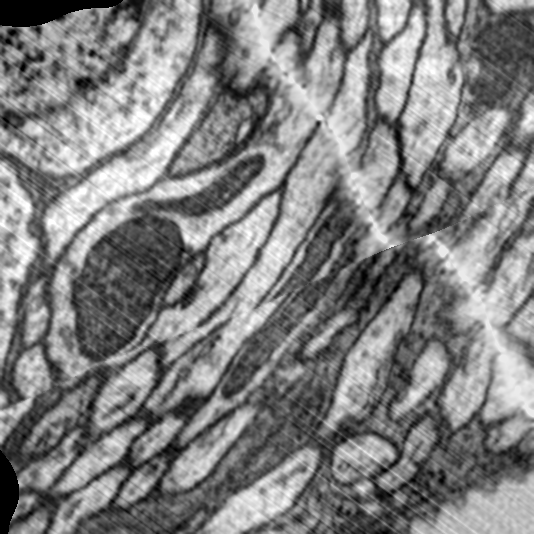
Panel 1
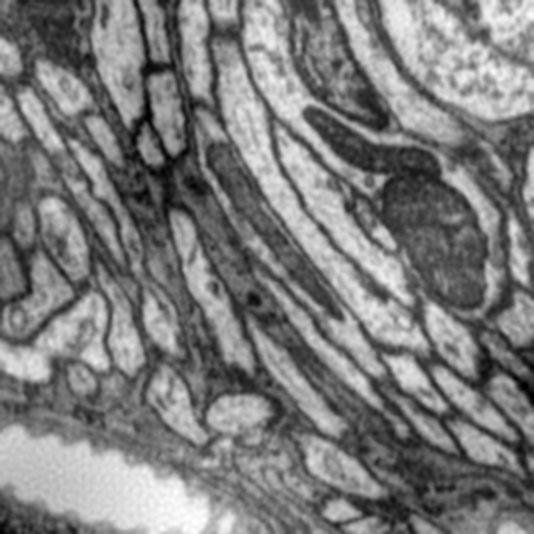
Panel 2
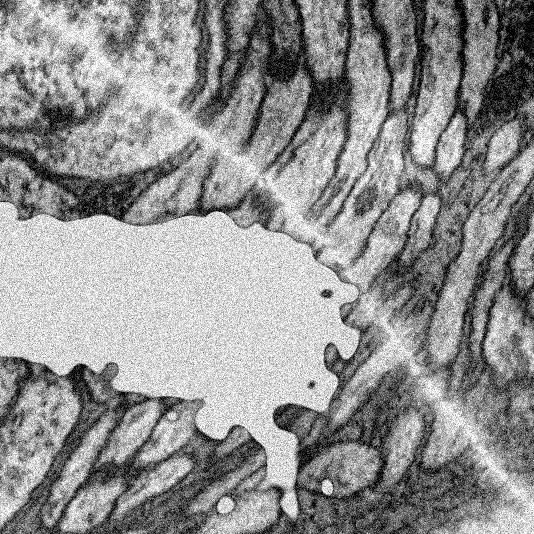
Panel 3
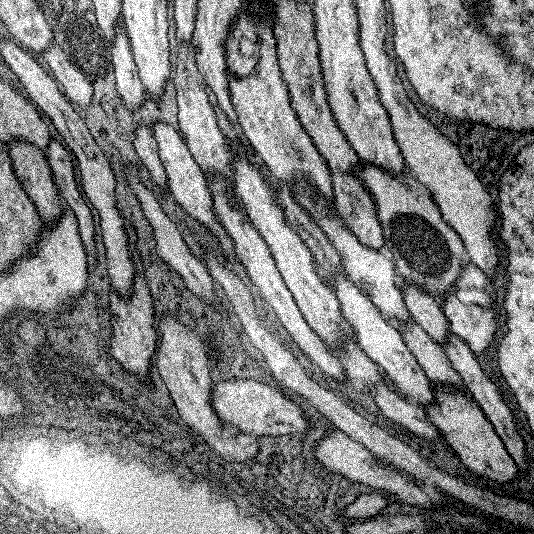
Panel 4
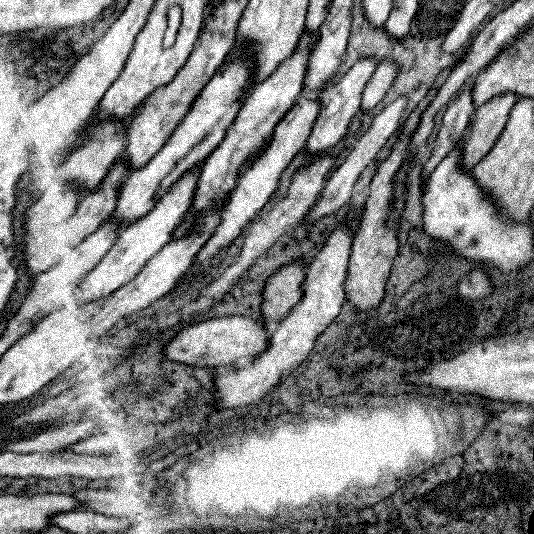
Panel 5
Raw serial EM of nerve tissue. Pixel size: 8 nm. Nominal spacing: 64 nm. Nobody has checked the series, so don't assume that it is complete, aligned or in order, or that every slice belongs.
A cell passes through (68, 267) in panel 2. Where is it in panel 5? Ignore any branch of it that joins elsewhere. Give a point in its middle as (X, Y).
(490, 119)

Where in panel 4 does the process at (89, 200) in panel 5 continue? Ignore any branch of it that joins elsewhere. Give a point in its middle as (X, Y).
(424, 309)

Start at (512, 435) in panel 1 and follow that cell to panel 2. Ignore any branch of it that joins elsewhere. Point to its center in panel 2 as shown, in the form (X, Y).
(82, 383)

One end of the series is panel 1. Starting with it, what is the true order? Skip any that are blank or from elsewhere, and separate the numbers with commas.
1, 2, 3, 4, 5

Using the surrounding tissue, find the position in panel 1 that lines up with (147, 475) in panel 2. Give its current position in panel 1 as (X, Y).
(446, 512)

